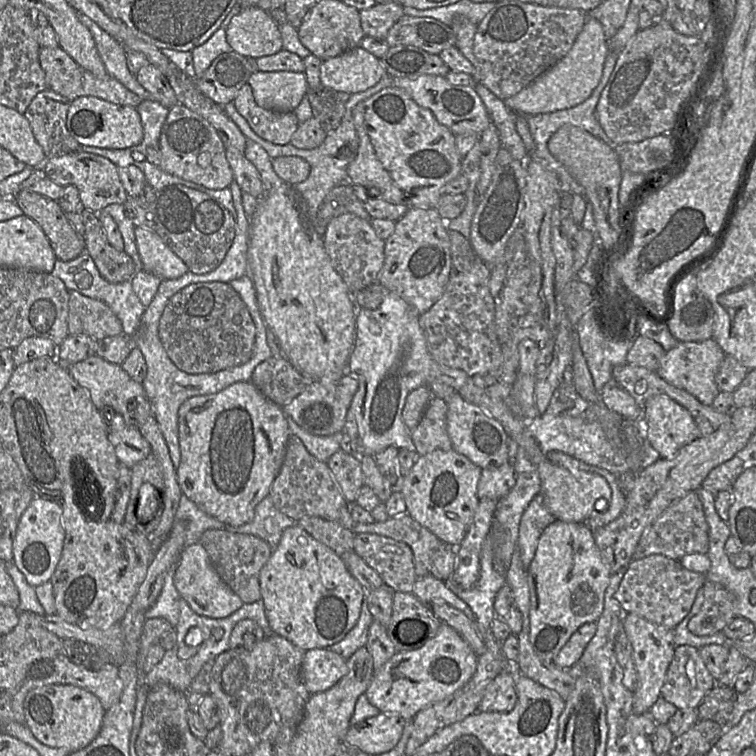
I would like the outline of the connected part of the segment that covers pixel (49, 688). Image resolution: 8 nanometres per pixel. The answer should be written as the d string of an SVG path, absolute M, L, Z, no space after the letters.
M50 684L32 689L25 697L25 725L35 738L52 748L65 748L70 752L88 746L97 736L105 710L90 691L68 684Z

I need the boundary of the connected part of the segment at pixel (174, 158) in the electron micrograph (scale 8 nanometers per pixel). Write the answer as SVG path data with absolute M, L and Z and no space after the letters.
M182 104L169 108L159 136L159 167L184 180L210 189L224 189L234 181L226 148L212 125Z

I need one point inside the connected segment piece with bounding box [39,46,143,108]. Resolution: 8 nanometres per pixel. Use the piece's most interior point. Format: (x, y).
(63, 75)

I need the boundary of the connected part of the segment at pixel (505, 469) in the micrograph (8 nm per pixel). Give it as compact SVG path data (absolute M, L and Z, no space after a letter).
M511 461L499 467L484 468L477 486L478 499L498 501L509 493L515 482L516 472Z

